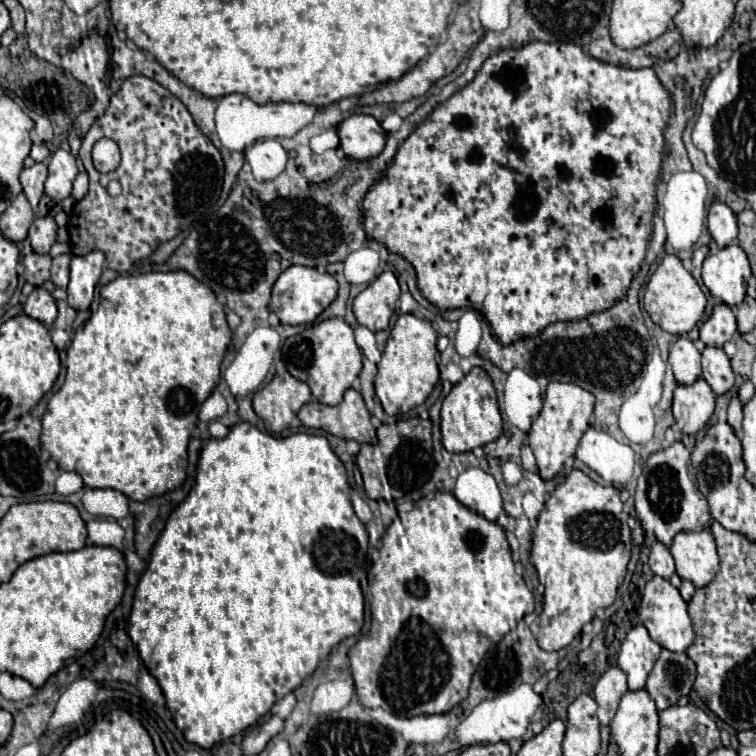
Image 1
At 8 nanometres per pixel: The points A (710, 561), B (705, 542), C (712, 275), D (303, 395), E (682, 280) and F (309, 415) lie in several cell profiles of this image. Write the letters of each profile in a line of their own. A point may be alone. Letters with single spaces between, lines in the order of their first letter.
A B
C
D
E
F

